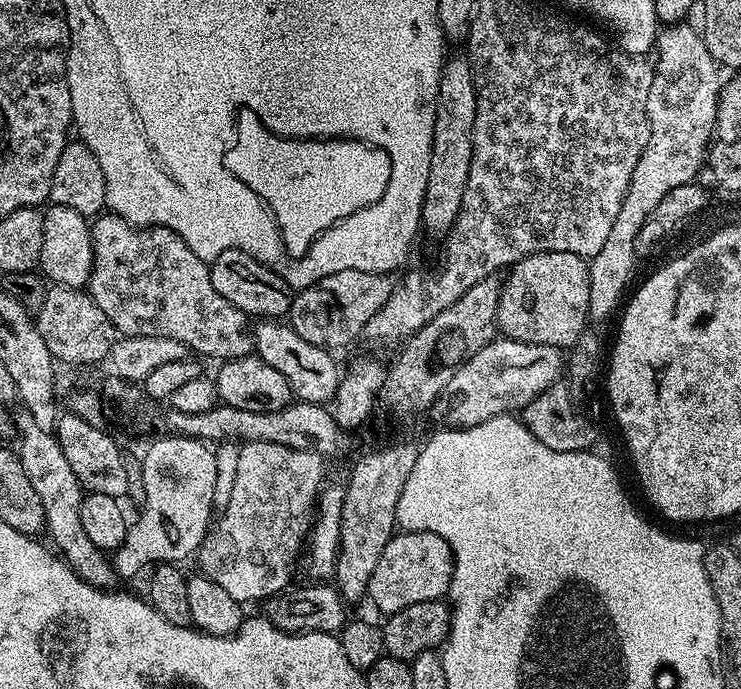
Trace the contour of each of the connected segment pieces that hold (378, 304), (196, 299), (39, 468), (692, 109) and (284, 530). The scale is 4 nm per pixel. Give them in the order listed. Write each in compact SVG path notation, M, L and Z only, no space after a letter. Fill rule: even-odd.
M352 267L350 270L340 270L332 275L319 277L315 283L301 287L292 298L291 310L288 315L289 327L292 327L300 338L316 346L329 350L337 350L348 345L352 340L361 337L366 322L370 320L389 301L400 282L401 275L395 272L373 272L371 269L359 270Z
M101 214L91 221L92 225L92 245L94 246L94 262L92 263L92 273L86 285L86 291L89 296L94 298L94 302L98 302L102 314L106 314L106 318L110 318L110 322L116 327L120 336L149 336L150 338L178 338L178 342L182 342L197 357L205 358L209 356L215 362L223 362L225 360L241 360L242 357L249 355L253 351L252 332L244 327L250 324L249 317L245 316L242 310L238 310L238 306L230 306L230 302L226 302L226 298L222 298L222 294L218 294L218 290L214 290L214 282L210 282L210 267L202 258L198 258L198 254L194 254L194 250L190 250L186 246L186 242L179 236L177 232L171 228L153 227L151 230L145 230L143 227L131 224L125 220L123 216L115 214Z
M23 410L17 411L14 419L18 441L20 440L18 455L22 462L22 470L26 470L26 474L30 478L30 486L34 486L34 494L38 494L38 498L42 498L46 532L47 535L52 535L52 540L56 543L54 545L55 551L59 553L68 567L80 575L81 580L85 580L86 583L92 584L95 588L107 589L111 585L108 583L114 580L114 568L109 557L101 552L98 546L94 546L94 542L90 542L86 529L82 527L82 498L86 493L81 488L78 478L74 478L74 470L70 470L70 462L66 462L66 454L62 454L62 446L58 446L53 433L42 430L38 426L38 422L34 422L30 413Z
M681 22L667 25L656 37L656 48L660 57L654 60L654 75L650 94L646 97L646 110L650 118L650 142L646 142L646 150L642 150L642 158L638 158L638 166L634 166L634 178L630 178L630 186L626 190L626 198L622 202L622 210L618 210L618 218L614 222L614 230L610 230L610 238L602 245L602 250L591 257L588 265L590 274L590 306L588 315L593 321L608 316L616 307L621 307L625 299L624 287L632 276L632 267L638 263L636 254L636 239L638 230L646 222L650 210L670 194L677 186L693 183L696 176L706 164L706 157L710 151L710 145L714 140L716 131L716 111L720 101L721 65L710 54L703 35L691 28L691 23Z
M254 440L241 447L230 502L226 510L213 519L198 553L202 575L218 582L218 586L228 591L230 598L234 598L241 606L247 605L247 600L267 601L293 583L292 571L296 568L296 560L298 564L301 559L308 530L314 519L316 497L325 479L324 460L321 453L274 442Z

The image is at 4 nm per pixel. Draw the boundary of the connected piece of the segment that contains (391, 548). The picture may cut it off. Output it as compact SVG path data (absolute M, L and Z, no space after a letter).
M397 531L386 542L374 574L370 574L367 599L383 614L391 614L414 602L441 599L447 593L454 574L454 558L446 538L433 532Z

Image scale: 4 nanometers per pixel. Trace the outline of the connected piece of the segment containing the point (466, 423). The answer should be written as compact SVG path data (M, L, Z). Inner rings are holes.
M507 338L491 340L450 378L442 393L444 421L448 426L469 428L495 416L519 413L550 385L561 379L566 356L561 349L545 344L518 342Z

